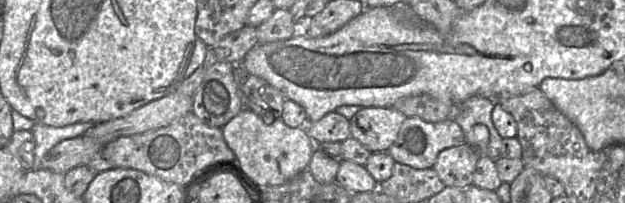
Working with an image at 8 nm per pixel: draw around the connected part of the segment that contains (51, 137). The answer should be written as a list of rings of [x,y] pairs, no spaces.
[[[78,122],[64,127],[53,127],[35,123],[31,132],[35,138],[35,159],[33,169],[42,169],[42,161],[48,151],[60,142],[85,134],[98,123]]]

